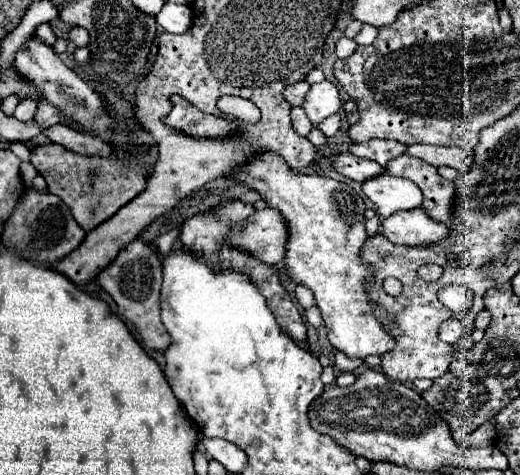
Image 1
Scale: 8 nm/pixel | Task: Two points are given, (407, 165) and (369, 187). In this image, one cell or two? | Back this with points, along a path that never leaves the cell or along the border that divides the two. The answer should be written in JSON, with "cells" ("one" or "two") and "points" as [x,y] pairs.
{"cells":"two","points":[[385,171],[392,173],[393,177],[411,180],[416,186],[419,186],[423,194],[422,207]]}

